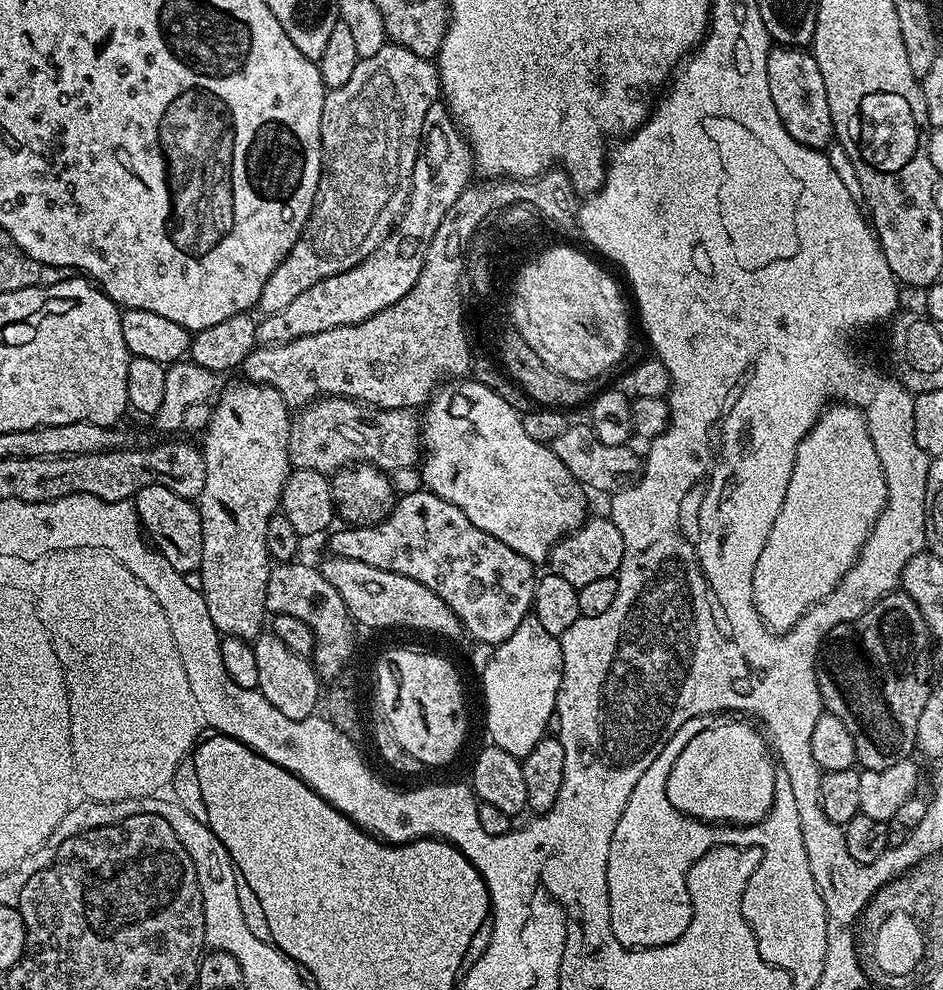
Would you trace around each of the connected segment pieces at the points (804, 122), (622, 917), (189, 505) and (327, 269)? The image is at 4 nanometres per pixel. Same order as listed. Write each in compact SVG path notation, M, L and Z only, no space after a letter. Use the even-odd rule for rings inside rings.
M791 46L773 47L766 56L766 74L774 110L778 110L778 118L782 118L782 126L786 126L790 138L802 142L807 148L826 149L834 140L830 102L826 99L822 70L818 70L818 62L811 51Z
M677 734L662 746L662 754L646 766L642 778L630 790L630 798L626 802L626 810L622 810L622 818L618 826L614 826L614 838L610 838L610 854L606 862L606 886L610 898L610 926L614 930L614 938L626 949L657 948L663 944L674 942L690 926L692 903L688 893L688 871L690 866L702 854L706 854L713 845L727 844L733 839L733 829L728 826L713 826L703 820L693 819L676 809L667 797L667 778L682 754L685 737ZM654 790L658 790L660 804L654 803ZM646 807L646 824L638 824L638 808Z
M142 486L134 497L136 513L140 519L147 539L157 552L174 566L174 570L192 574L199 569L202 562L202 522L199 507L193 501L174 494L166 486Z
M389 42L382 50L378 50L378 54L374 54L374 58L360 59L358 66L354 66L354 74L350 74L350 79L346 81L346 86L333 88L325 95L320 135L322 171L316 200L312 204L304 231L264 287L265 297L276 296L276 308L290 306L290 302L294 302L302 290L310 290L314 282L330 278L342 270L350 270L364 259L374 247L376 227L383 216L385 225L396 223L396 217L408 203L409 189L404 188L404 180L411 178L412 171L414 176L418 168L424 119L433 111L432 103L438 100L441 92L440 76L432 60Z

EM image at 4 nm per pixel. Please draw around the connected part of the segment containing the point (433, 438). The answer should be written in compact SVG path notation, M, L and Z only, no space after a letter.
M471 378L465 379L463 382L453 383L451 386L453 388L447 388L450 386L441 387L428 400L422 412L422 444L426 449L426 455L422 460L422 465L424 464L423 487L427 491L438 494L446 502L458 506L458 510L462 510L466 514L466 518L470 518L470 522L474 522L474 526L478 526L478 530L486 530L486 534L498 538L498 542L506 542L506 546L510 546L510 550L522 554L522 558L526 558L532 565L540 566L543 560L545 563L549 559L553 544L559 542L563 536L568 535L568 533L584 523L586 517L589 515L589 493L586 491L584 485L574 478L574 474L570 474L570 470L566 470L566 466L552 453L549 445L534 442L534 438L527 436L526 430L522 430L521 413L512 409L509 403L505 399L500 398L494 390L488 389Z

